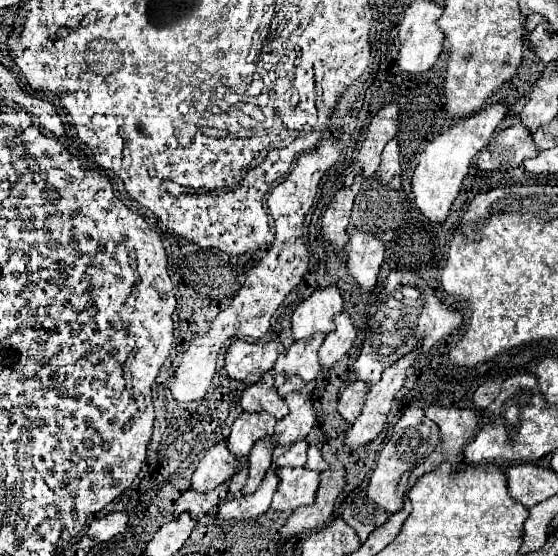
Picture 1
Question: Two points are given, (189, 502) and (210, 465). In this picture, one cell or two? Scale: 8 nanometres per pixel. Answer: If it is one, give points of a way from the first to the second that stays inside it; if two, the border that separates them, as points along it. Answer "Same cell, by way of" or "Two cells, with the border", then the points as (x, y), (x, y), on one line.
Two cells, with the border (190, 489), (197, 491), (198, 493), (207, 493), (211, 490), (214, 490), (216, 487), (219, 487), (221, 484), (227, 484)

